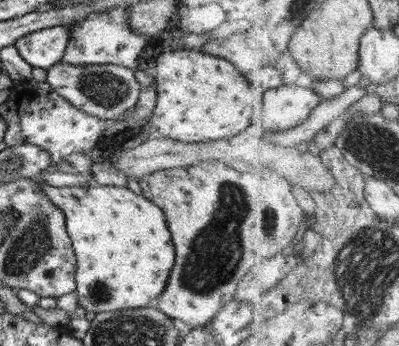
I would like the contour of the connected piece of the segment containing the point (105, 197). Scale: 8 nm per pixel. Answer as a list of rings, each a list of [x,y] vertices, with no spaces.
[[[40,185],[64,214],[66,235],[76,258],[76,304],[86,312],[111,312],[147,307],[165,288],[174,248],[163,211],[127,187]]]

